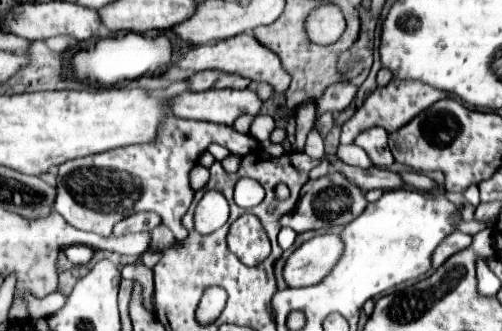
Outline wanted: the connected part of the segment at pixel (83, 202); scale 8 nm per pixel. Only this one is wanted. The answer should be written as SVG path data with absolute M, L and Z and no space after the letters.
M166 115L158 125L156 139L150 143L128 145L60 165L56 211L72 227L92 231L102 237L110 237L112 227L118 221L138 211L154 211L160 215L162 225L166 225L176 239L184 241L188 237L188 231L184 229L180 219L188 211L194 197L188 173L210 143L220 143L238 157L258 147L256 139L252 141L250 135L238 133L234 127Z

